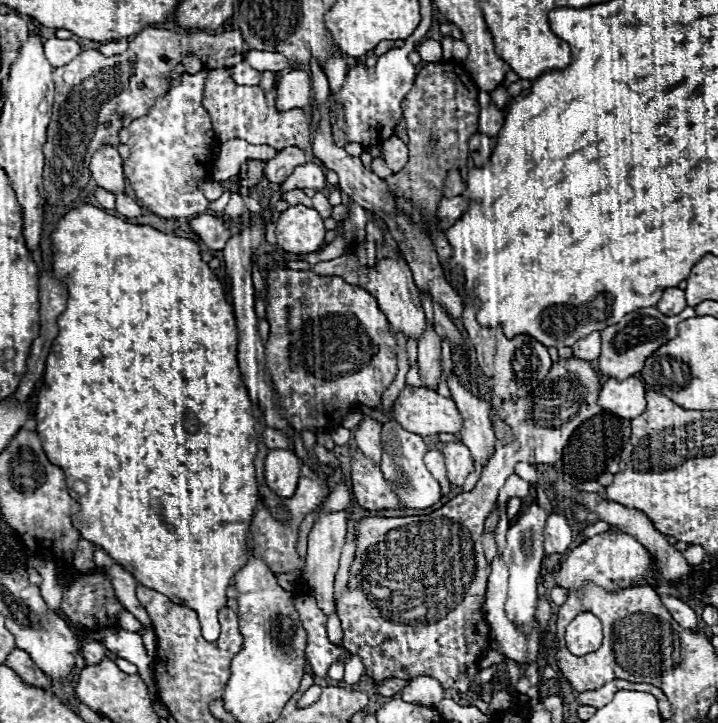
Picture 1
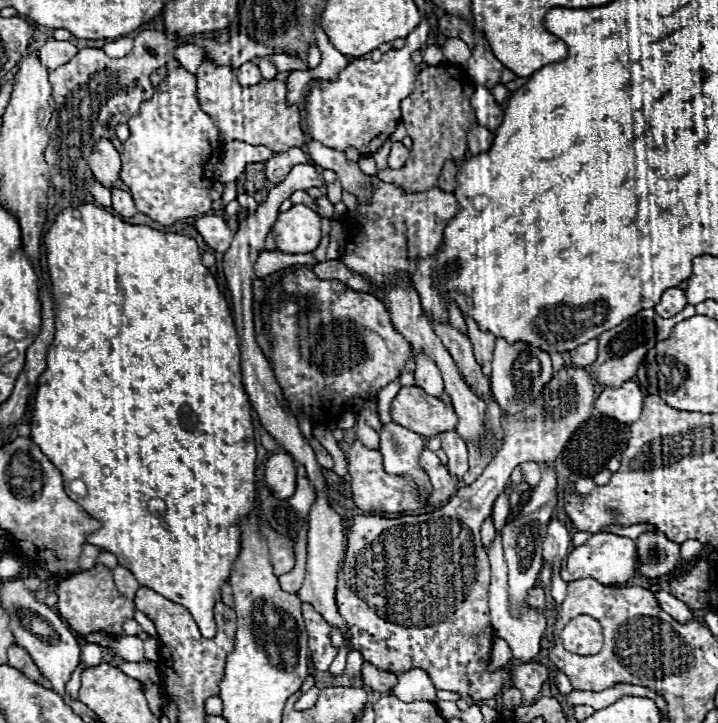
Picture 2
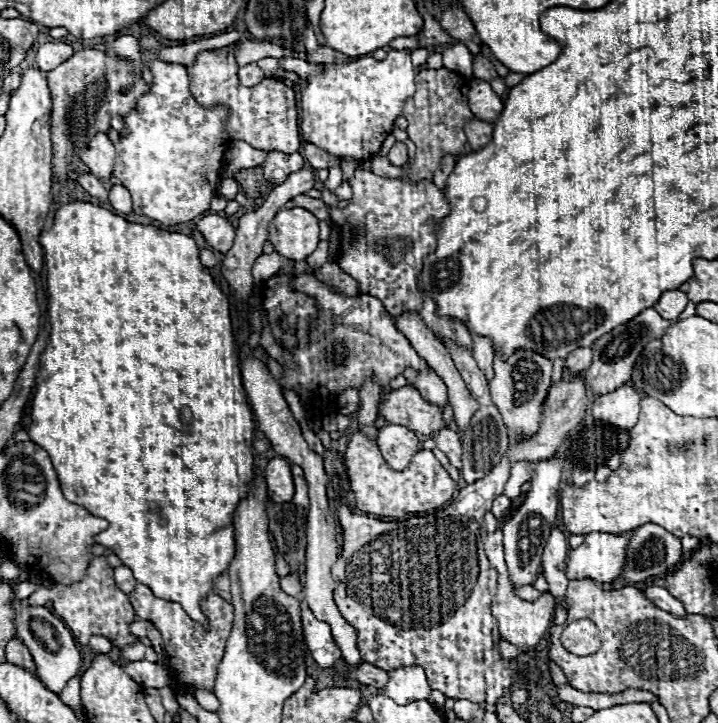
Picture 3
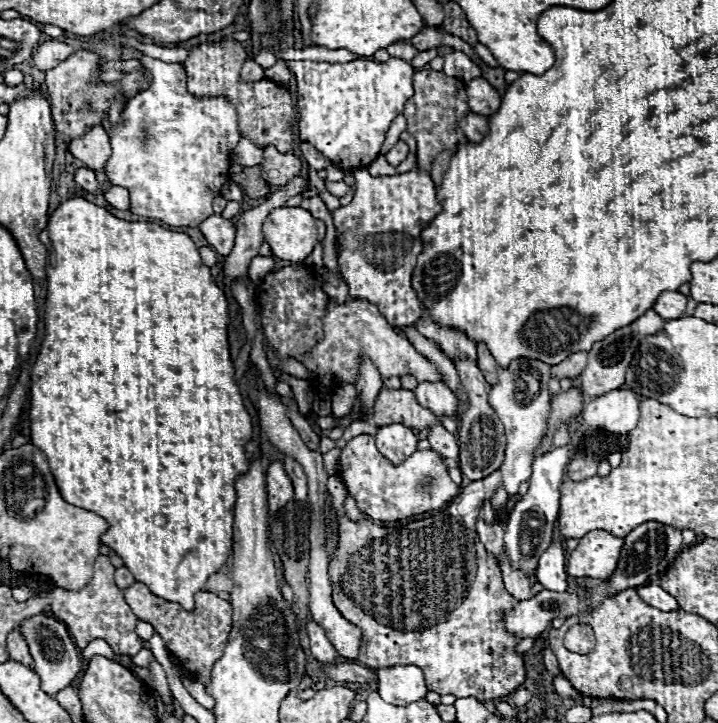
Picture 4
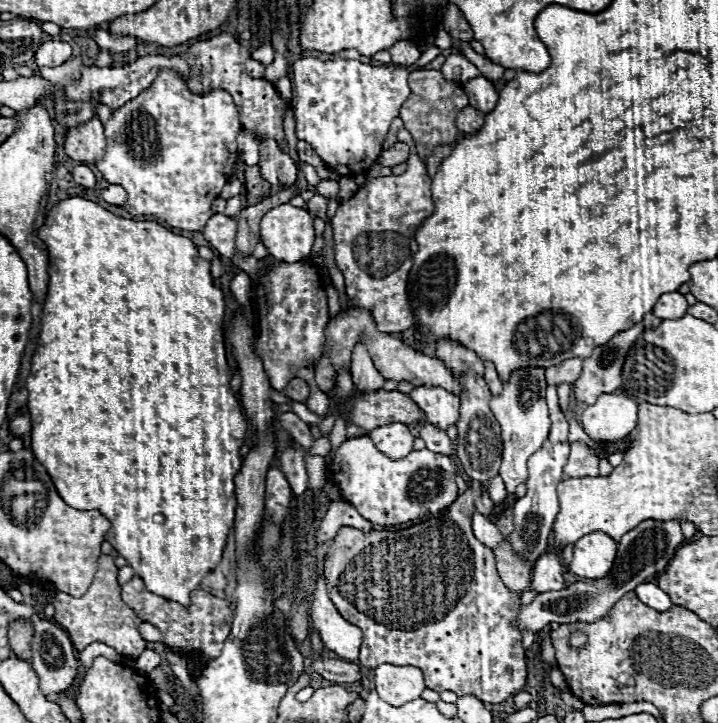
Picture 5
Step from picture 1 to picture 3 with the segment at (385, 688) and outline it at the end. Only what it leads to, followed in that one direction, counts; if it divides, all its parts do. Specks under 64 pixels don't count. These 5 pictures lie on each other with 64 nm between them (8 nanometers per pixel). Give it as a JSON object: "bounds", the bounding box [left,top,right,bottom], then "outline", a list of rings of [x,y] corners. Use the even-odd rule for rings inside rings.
{"bounds":[344,662,390,690],"outline":[[[362,662],[358,668],[346,668],[344,674],[350,678],[356,678],[360,684],[374,686],[378,690],[382,690],[390,680],[390,674],[386,670],[376,668],[374,664],[368,664],[368,662]]]}

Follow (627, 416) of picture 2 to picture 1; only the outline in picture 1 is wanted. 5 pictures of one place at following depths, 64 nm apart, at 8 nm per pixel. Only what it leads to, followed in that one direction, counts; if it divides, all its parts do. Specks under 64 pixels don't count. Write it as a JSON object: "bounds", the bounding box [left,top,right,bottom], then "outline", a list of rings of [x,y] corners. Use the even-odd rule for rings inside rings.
{"bounds":[598,376,646,420],"outline":[[[638,376],[626,378],[622,382],[618,382],[616,378],[608,378],[602,384],[598,404],[608,412],[618,414],[620,418],[632,420],[646,410],[644,382]]]}

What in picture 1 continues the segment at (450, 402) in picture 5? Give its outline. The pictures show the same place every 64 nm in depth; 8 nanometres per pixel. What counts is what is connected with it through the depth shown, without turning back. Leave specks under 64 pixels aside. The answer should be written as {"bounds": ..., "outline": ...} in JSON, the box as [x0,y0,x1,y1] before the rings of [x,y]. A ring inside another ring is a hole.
{"bounds":[418,322,442,390],"outline":[[[428,322],[422,332],[422,338],[418,340],[418,366],[422,380],[430,390],[436,390],[440,382],[440,342],[442,338]]]}

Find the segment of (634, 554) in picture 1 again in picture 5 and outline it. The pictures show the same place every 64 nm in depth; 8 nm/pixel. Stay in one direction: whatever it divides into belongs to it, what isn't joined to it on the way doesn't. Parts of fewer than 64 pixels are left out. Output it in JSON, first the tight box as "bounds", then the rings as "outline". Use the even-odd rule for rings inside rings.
{"bounds":[570,532,618,578],"outline":[[[592,532],[582,536],[574,544],[574,556],[570,562],[570,572],[582,578],[604,578],[614,564],[618,542],[602,532]]]}

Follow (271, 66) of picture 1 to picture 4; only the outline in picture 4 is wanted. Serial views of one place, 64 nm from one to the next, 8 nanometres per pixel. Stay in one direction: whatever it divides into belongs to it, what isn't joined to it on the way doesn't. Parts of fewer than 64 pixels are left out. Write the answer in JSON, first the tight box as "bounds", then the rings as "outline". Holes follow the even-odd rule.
{"bounds":[286,56,416,170],"outline":[[[396,56],[386,62],[360,58],[344,64],[288,60],[286,66],[296,74],[298,82],[300,140],[312,144],[342,170],[370,166],[380,154],[392,120],[402,114],[404,104],[414,94],[412,76],[416,70]]]}

